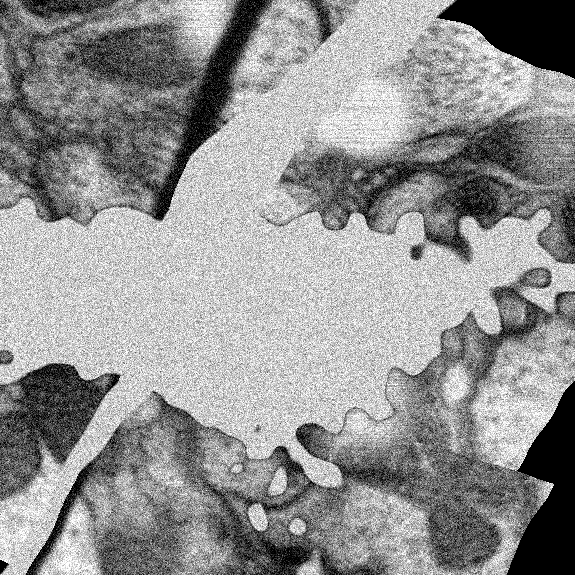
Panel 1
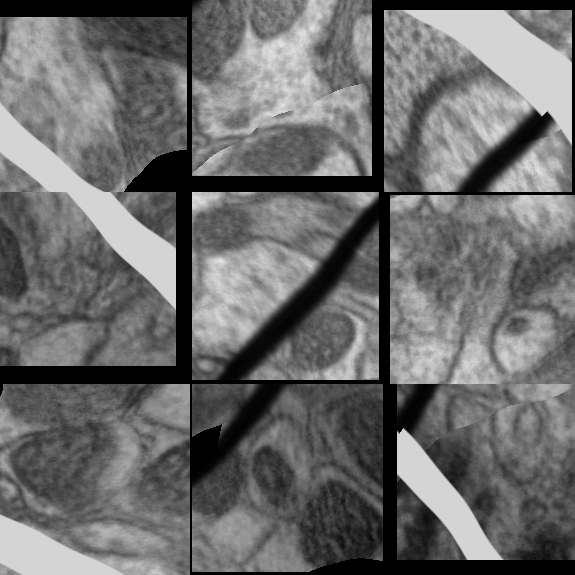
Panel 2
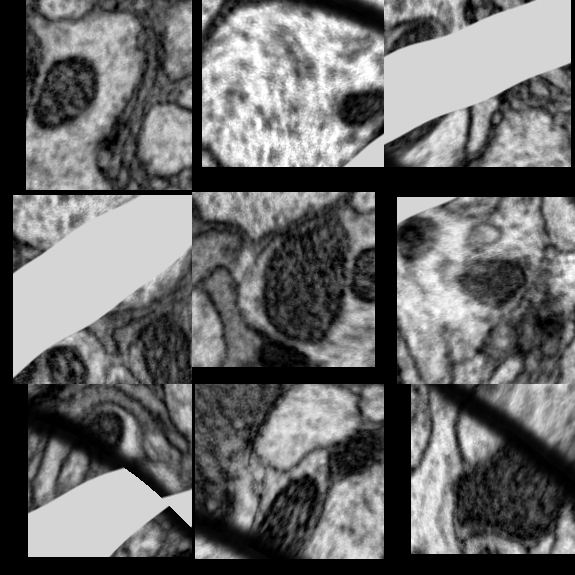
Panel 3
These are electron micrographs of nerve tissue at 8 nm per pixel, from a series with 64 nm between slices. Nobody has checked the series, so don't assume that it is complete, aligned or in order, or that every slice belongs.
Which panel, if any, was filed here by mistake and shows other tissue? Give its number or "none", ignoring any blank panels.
none

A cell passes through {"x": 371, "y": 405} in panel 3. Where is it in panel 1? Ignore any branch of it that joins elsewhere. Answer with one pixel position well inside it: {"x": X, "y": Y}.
{"x": 512, "y": 308}

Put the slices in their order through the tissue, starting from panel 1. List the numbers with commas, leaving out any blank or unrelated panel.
1, 2, 3

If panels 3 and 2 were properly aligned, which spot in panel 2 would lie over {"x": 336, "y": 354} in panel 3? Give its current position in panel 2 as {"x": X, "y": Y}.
{"x": 218, "y": 90}

